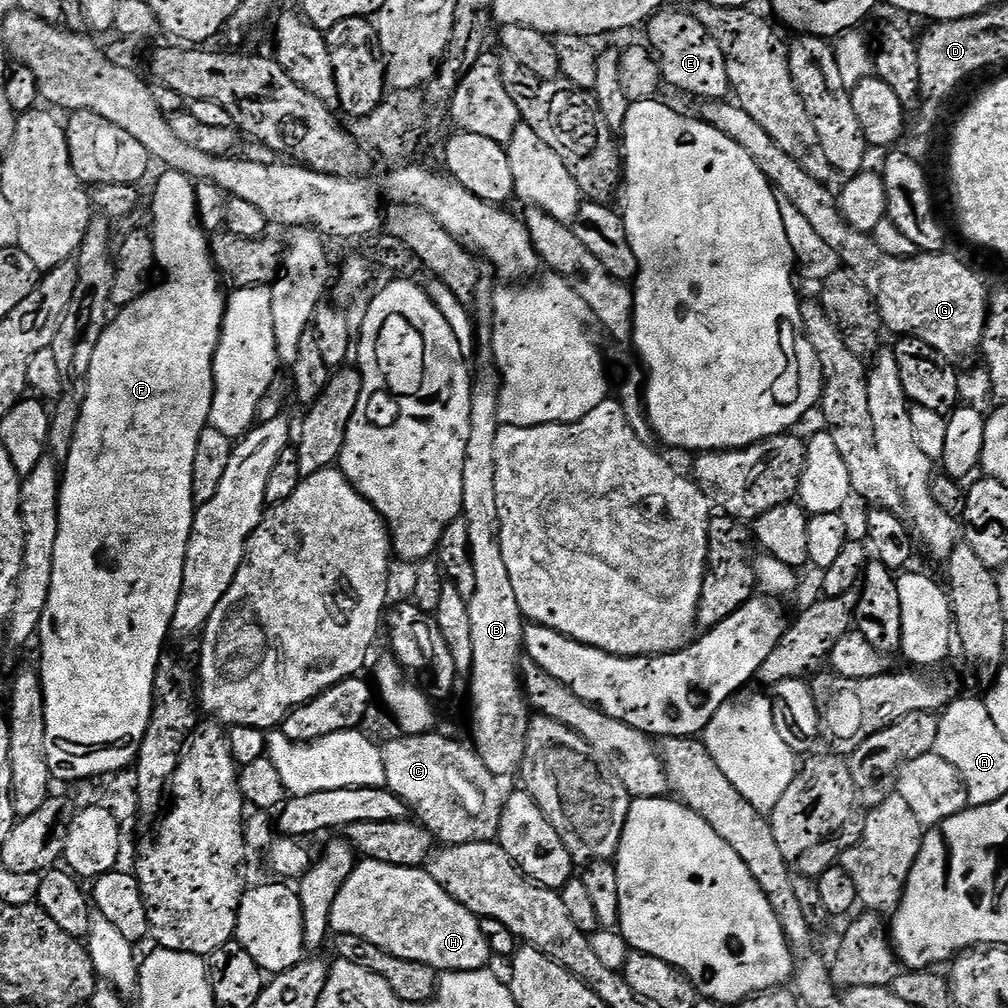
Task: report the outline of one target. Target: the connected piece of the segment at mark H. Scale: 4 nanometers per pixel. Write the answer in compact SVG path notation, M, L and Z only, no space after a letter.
M361 859L356 869L346 878L338 898L334 898L334 910L330 910L332 932L336 934L354 934L366 942L374 942L382 950L410 962L422 962L432 968L445 972L469 972L479 968L488 968L493 959L490 946L482 935L481 917L475 916L466 906L462 906L423 868L390 866L386 862L374 862Z

